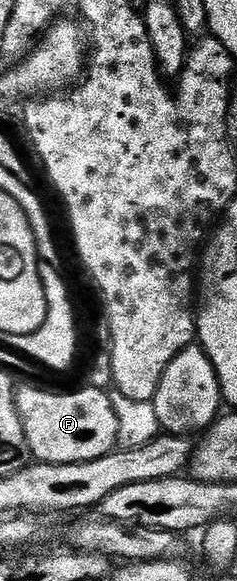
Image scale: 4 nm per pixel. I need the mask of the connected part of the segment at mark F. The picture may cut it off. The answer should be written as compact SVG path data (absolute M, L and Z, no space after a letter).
M38 386L17 387L16 408L24 424L24 436L30 445L30 453L39 462L48 464L80 464L88 460L100 460L100 456L110 454L119 445L118 417L110 394L105 389L86 391L74 388L71 394L53 394Z

